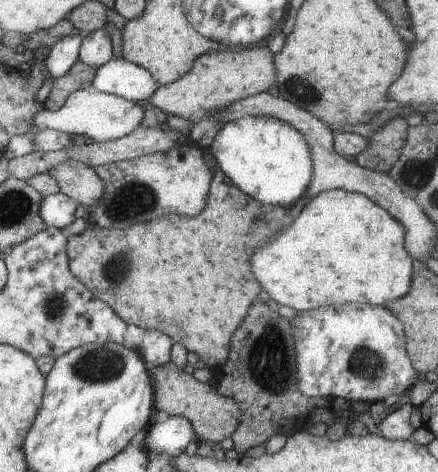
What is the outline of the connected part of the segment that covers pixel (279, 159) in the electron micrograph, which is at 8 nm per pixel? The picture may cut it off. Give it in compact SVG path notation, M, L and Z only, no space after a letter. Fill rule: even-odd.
M243 116L235 121L228 121L218 131L208 151L210 151L221 172L234 186L243 190L248 196L266 204L289 206L303 196L313 179L312 151L301 131L280 119L265 116Z

